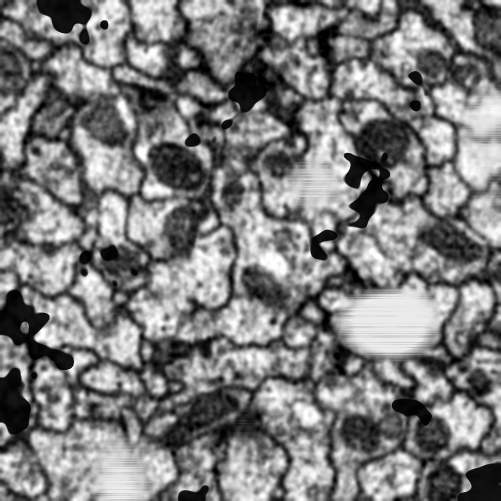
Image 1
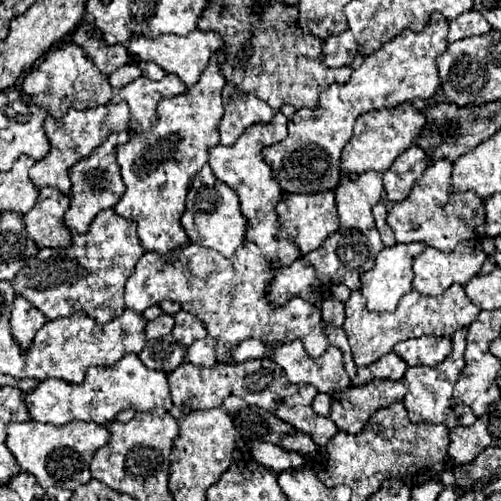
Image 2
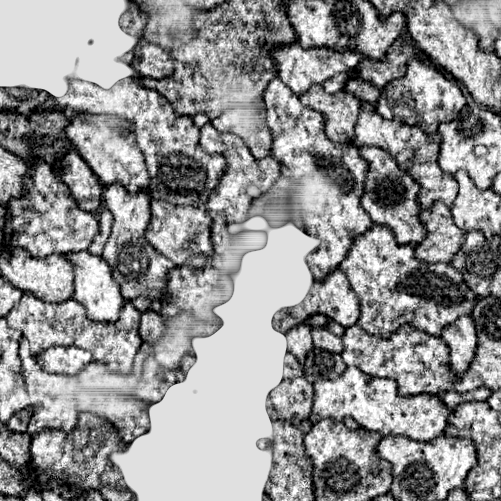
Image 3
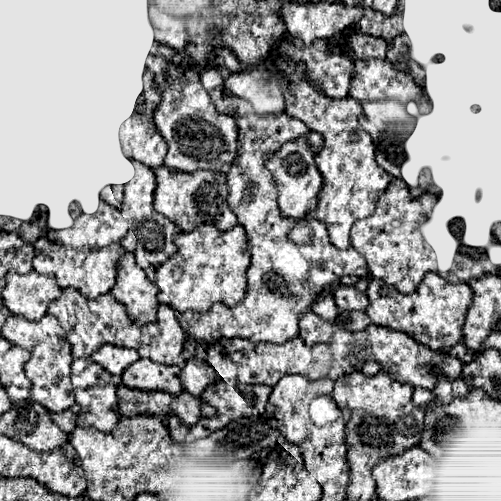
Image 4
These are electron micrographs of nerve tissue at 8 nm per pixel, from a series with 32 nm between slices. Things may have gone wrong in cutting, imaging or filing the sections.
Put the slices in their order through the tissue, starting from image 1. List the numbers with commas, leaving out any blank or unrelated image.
1, 4, 3, 2

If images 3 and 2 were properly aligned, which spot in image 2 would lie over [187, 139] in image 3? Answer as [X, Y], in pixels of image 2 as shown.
[300, 130]

